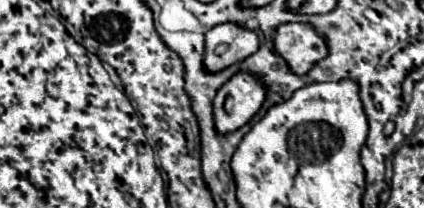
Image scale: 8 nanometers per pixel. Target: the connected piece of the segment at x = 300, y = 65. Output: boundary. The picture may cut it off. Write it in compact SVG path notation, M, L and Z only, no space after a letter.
M286 23L286 25L278 25L274 29L274 53L280 55L288 63L290 73L306 75L320 59L324 59L328 55L328 47L326 47L326 39L320 33L316 33L310 25Z

